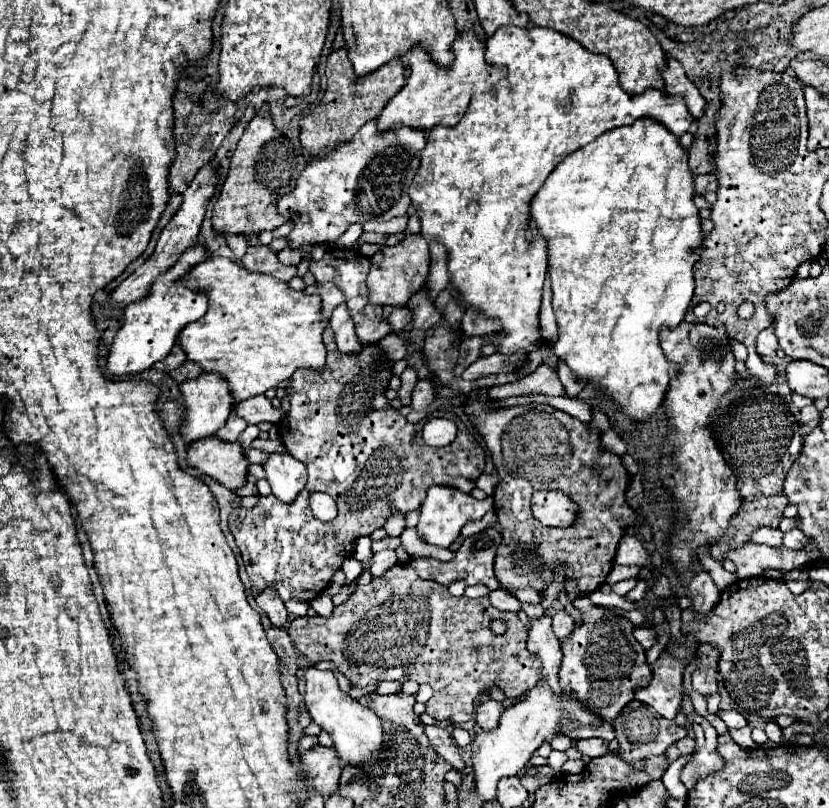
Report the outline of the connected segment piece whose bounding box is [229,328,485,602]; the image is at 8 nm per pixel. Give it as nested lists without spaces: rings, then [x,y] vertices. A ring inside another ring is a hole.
[[[331,328],[323,332],[323,342],[327,346],[325,368],[321,372],[295,370],[295,374],[291,376],[291,384],[297,384],[297,392],[301,396],[297,394],[297,398],[291,398],[291,408],[279,424],[285,448],[309,470],[307,488],[289,504],[281,502],[273,494],[259,496],[257,506],[249,510],[239,510],[239,518],[229,518],[229,528],[241,550],[245,570],[251,580],[251,592],[255,596],[265,588],[271,588],[281,600],[295,598],[311,602],[331,582],[333,572],[341,568],[343,560],[353,554],[353,546],[359,536],[369,536],[373,530],[381,528],[385,520],[393,514],[393,510],[399,510],[401,514],[409,510],[419,510],[427,488],[433,484],[457,488],[469,494],[475,488],[475,480],[485,468],[485,454],[481,446],[461,422],[461,418],[453,412],[433,412],[431,416],[453,420],[459,430],[457,438],[443,448],[433,448],[423,442],[421,452],[421,424],[407,422],[395,408],[389,406],[389,400],[383,396],[391,378],[391,362],[387,362],[377,344],[365,346],[359,354],[341,354],[335,348],[335,336]],[[317,490],[327,492],[331,498],[335,498],[339,514],[333,522],[319,522],[311,514],[307,496],[309,492]]]

